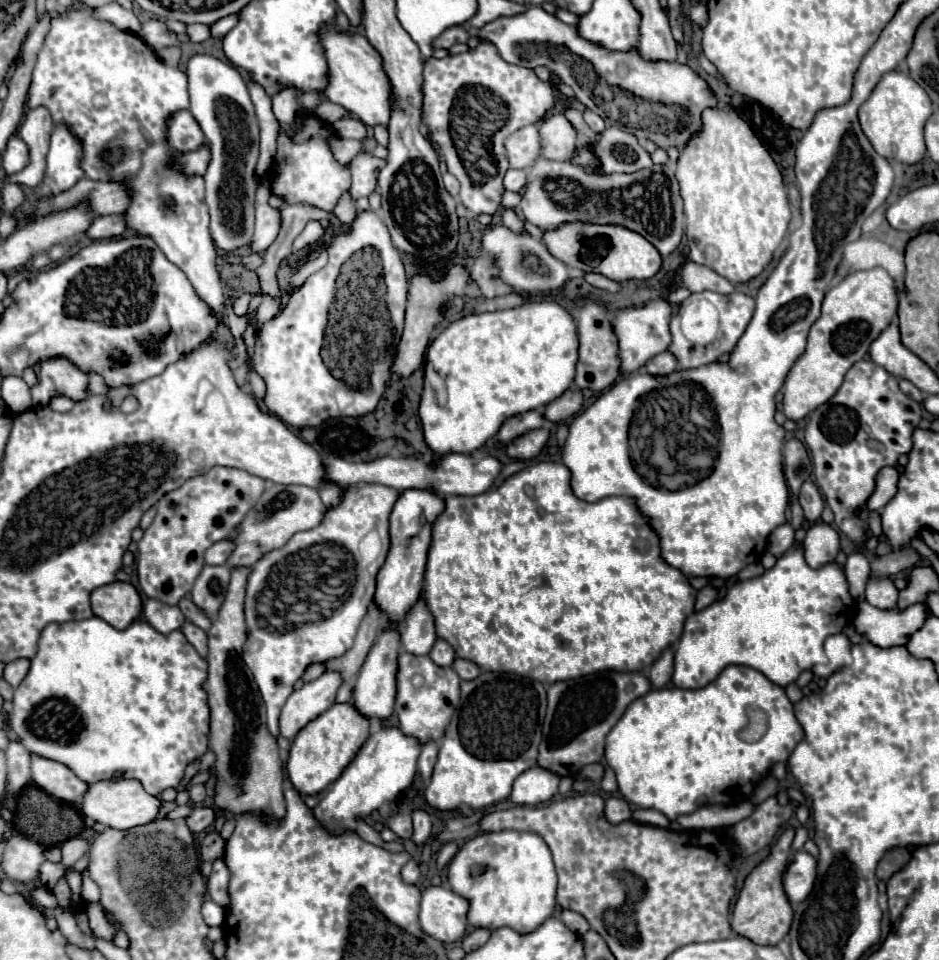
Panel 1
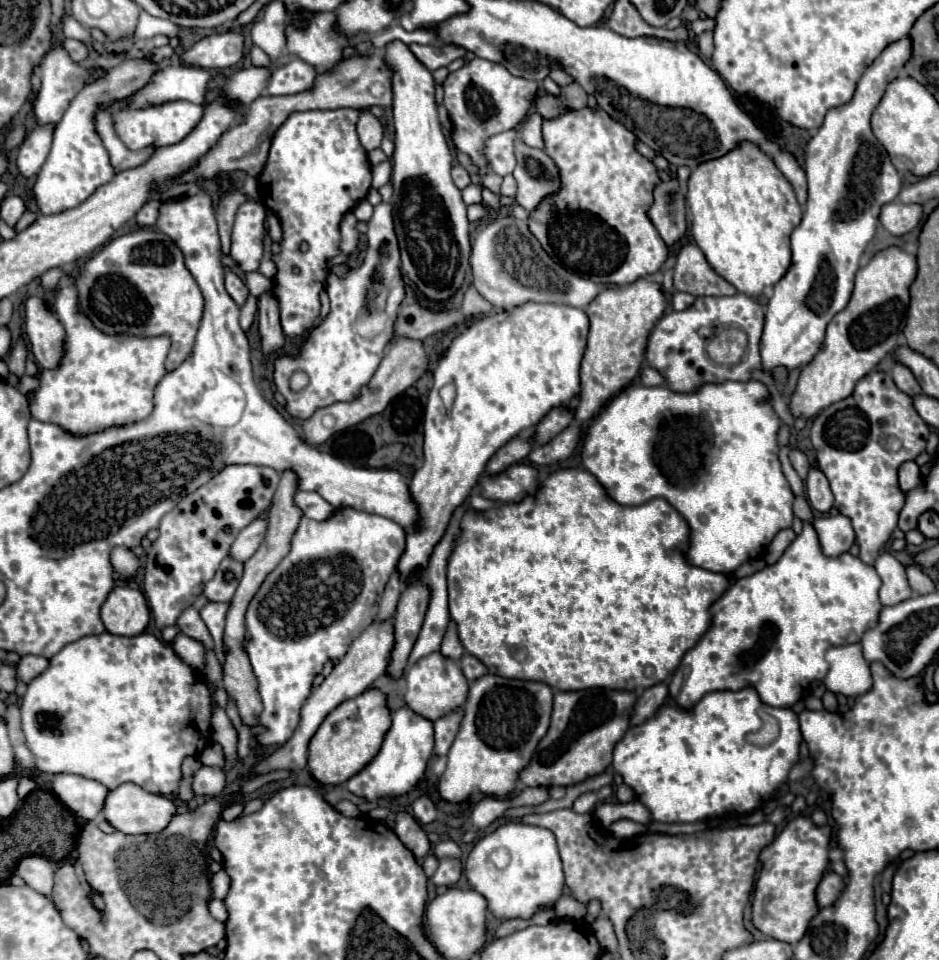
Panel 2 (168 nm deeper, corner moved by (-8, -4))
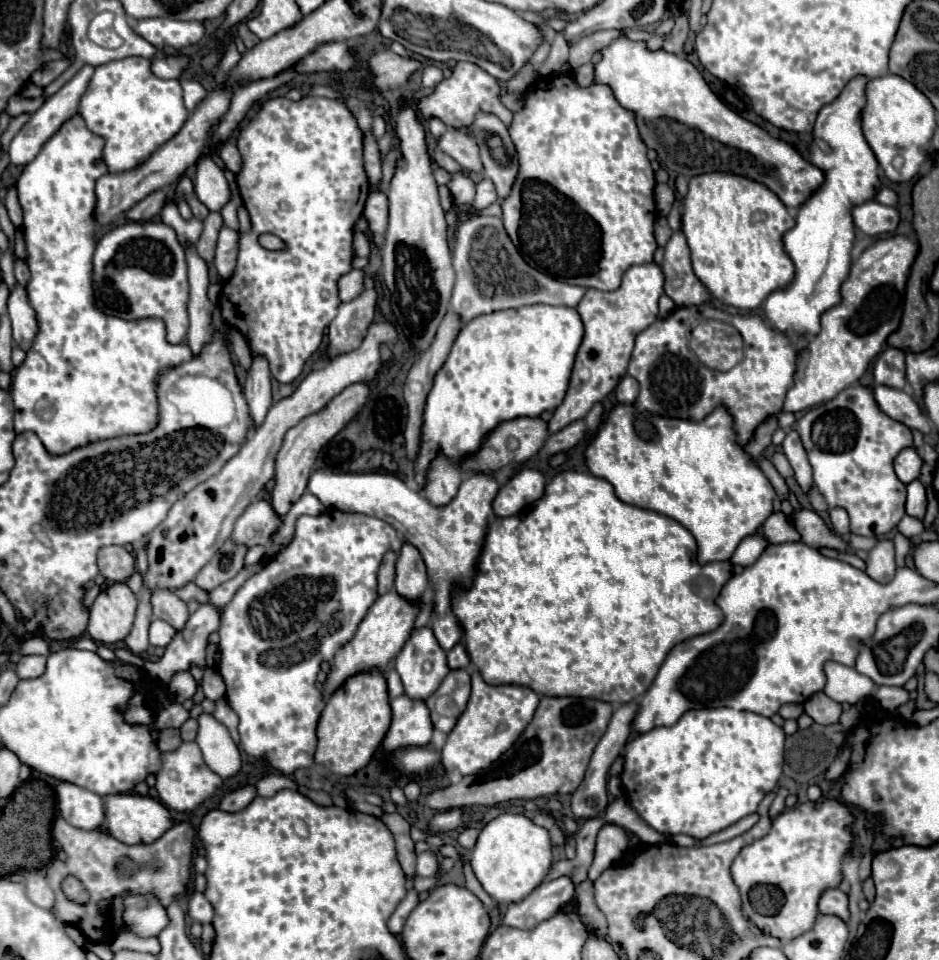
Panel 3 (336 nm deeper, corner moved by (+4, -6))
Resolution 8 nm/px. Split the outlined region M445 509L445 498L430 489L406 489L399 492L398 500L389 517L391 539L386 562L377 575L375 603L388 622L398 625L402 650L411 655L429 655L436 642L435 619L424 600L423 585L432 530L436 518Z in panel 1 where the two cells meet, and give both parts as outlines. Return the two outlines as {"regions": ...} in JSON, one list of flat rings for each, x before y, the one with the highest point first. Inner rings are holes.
{"regions":[[[406,489,399,492,389,517,390,547,386,562,378,572,375,589,375,603,382,609,388,622,401,624,406,612,423,592,434,522,444,509,445,498,430,489]],[[422,593,418,596,418,601,406,612,398,628,402,650,411,655,429,655,436,642,437,633,434,616,428,610]]]}

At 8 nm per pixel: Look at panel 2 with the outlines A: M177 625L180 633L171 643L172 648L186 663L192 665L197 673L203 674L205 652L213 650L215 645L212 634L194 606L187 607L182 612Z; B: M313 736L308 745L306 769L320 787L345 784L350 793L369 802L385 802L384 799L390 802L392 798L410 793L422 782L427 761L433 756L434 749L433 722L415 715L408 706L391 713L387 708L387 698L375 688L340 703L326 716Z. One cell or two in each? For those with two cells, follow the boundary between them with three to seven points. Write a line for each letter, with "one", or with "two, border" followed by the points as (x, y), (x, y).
A: two, border (180, 633), (182, 632), (197, 640), (207, 649)
B: two, border (391, 713), (389, 727), (383, 735), (379, 749), (345, 783)

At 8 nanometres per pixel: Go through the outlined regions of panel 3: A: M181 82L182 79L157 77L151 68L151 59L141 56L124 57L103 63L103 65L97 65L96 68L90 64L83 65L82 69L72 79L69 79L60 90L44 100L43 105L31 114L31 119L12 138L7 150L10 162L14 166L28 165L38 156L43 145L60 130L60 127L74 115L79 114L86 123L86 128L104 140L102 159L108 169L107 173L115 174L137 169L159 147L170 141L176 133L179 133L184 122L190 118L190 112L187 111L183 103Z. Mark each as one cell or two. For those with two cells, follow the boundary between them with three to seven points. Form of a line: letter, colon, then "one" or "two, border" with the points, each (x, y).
A: two, border (95, 68), (80, 97), (78, 113)

